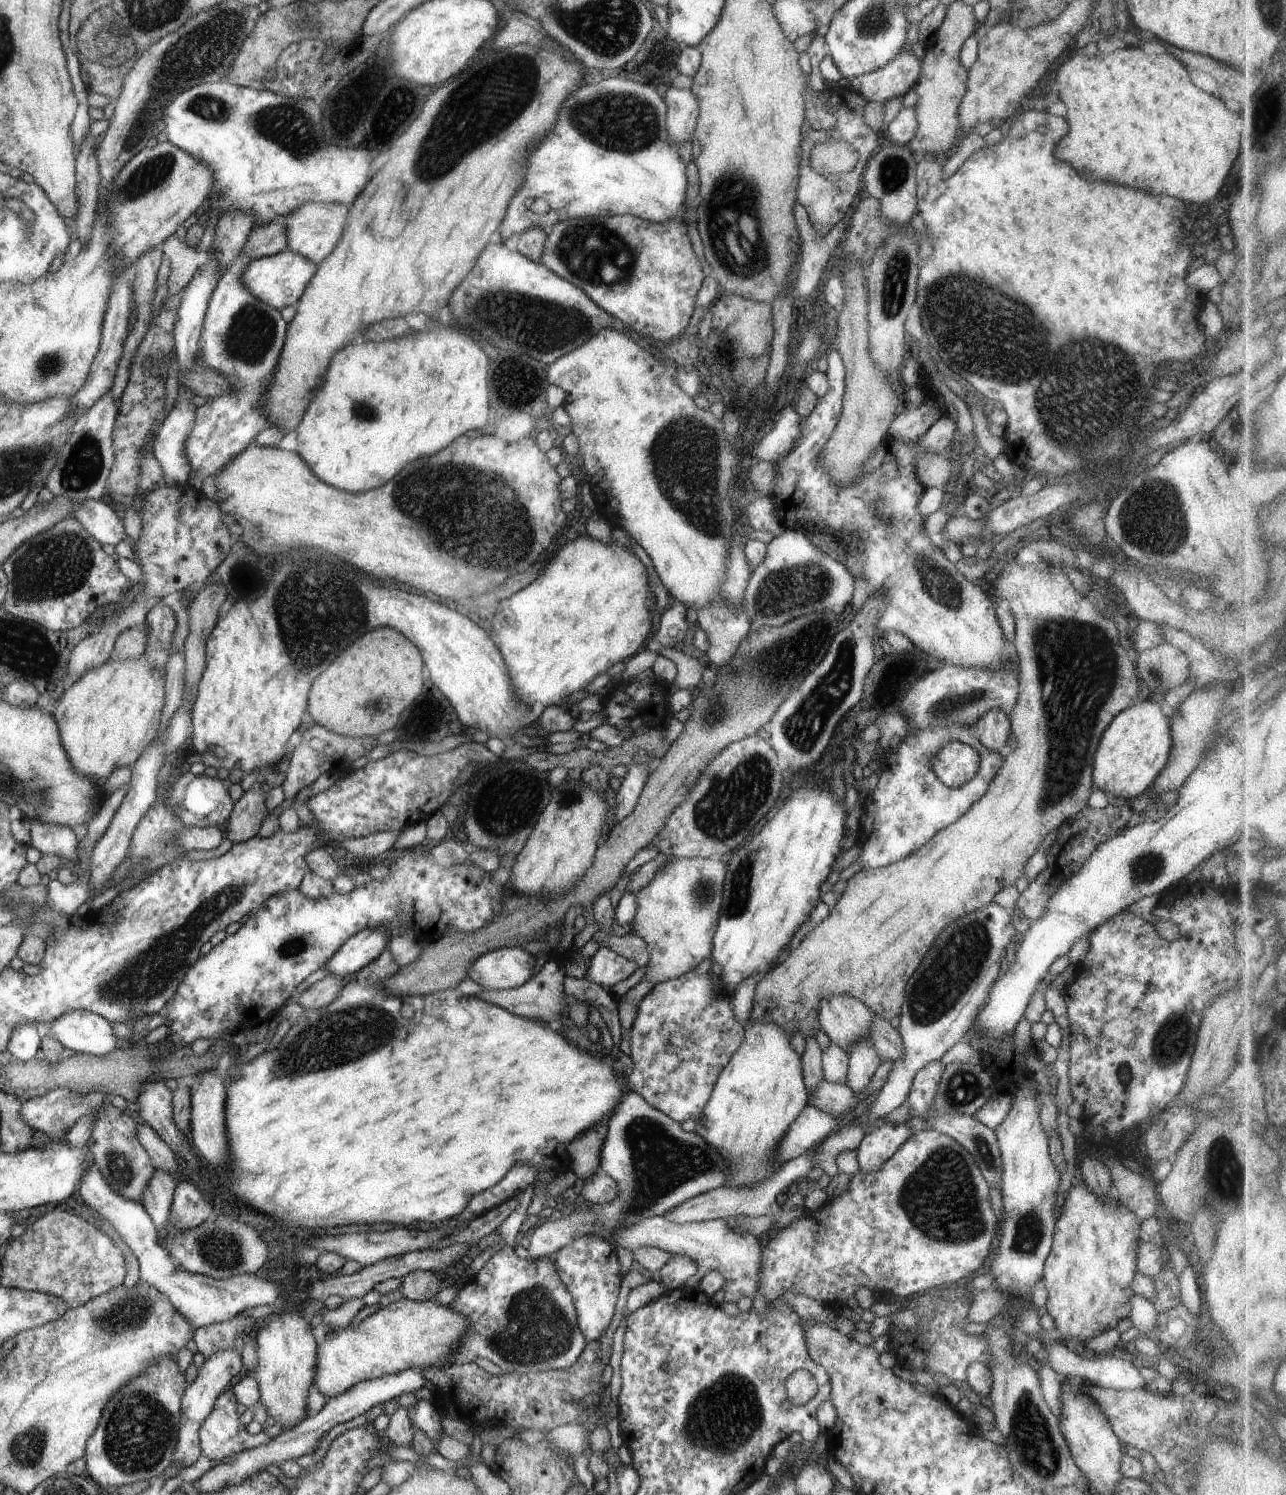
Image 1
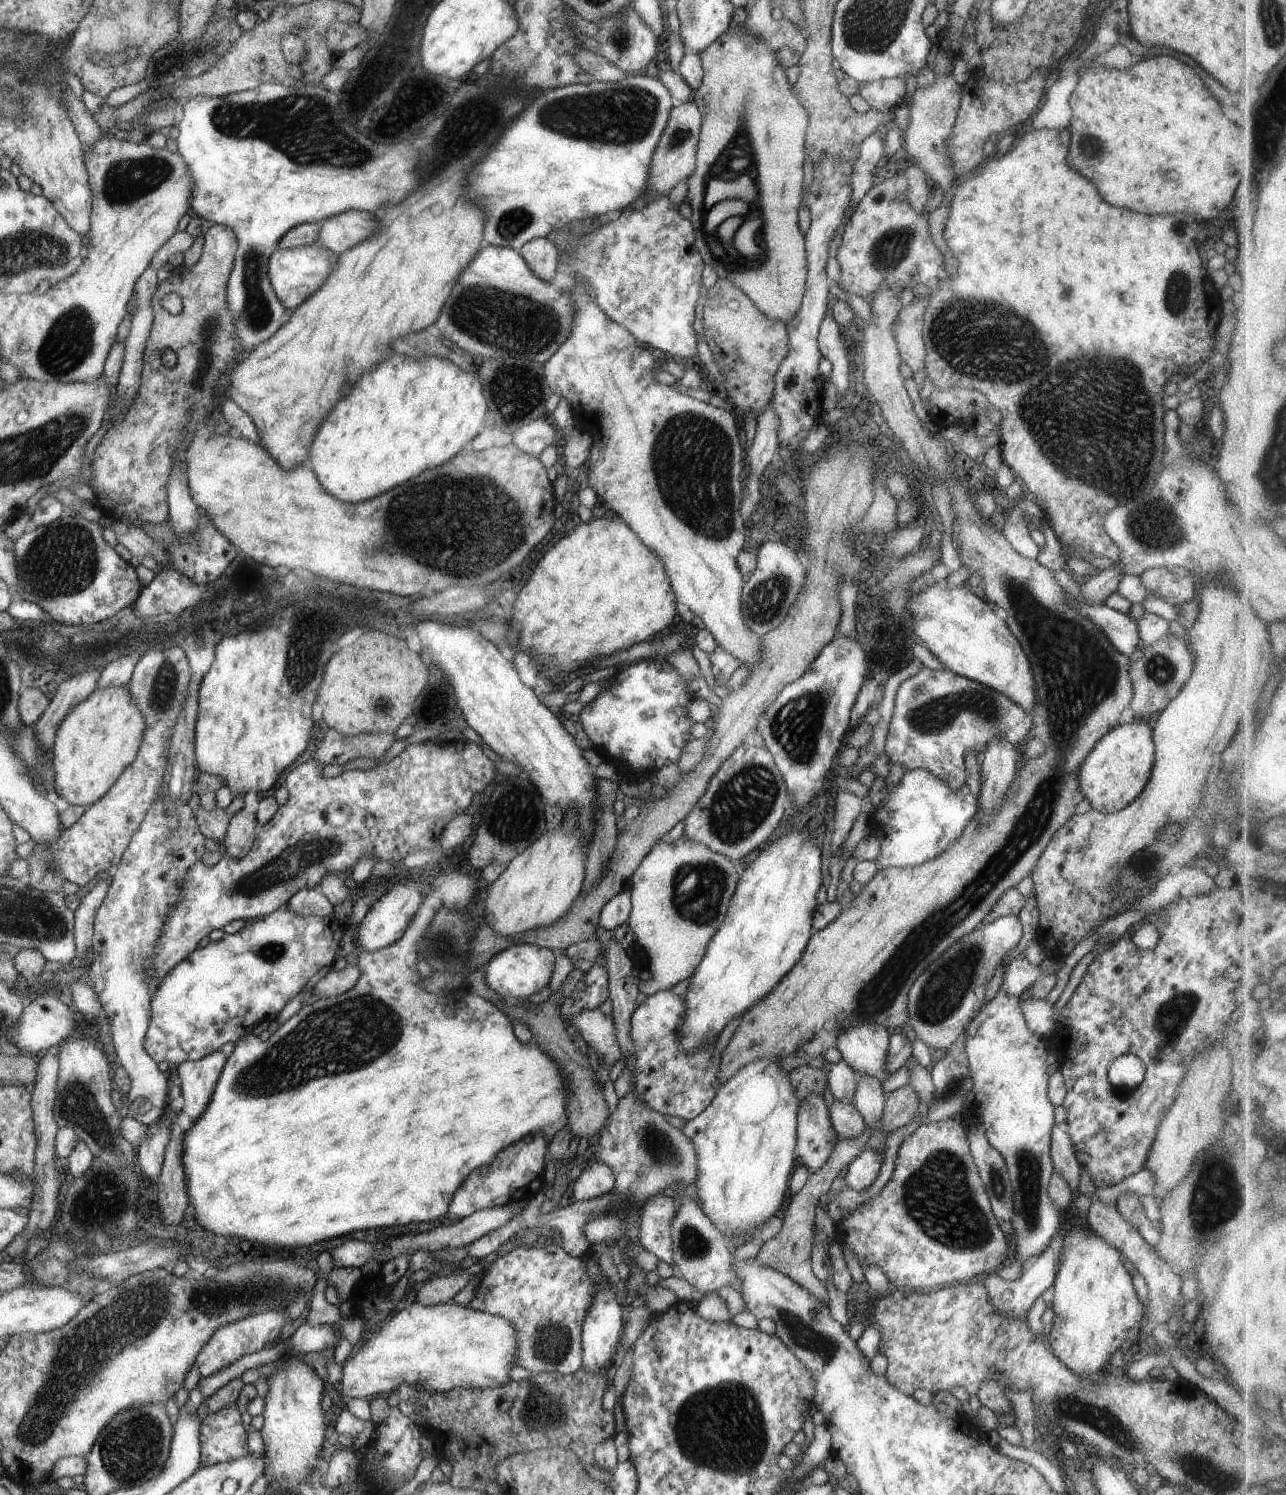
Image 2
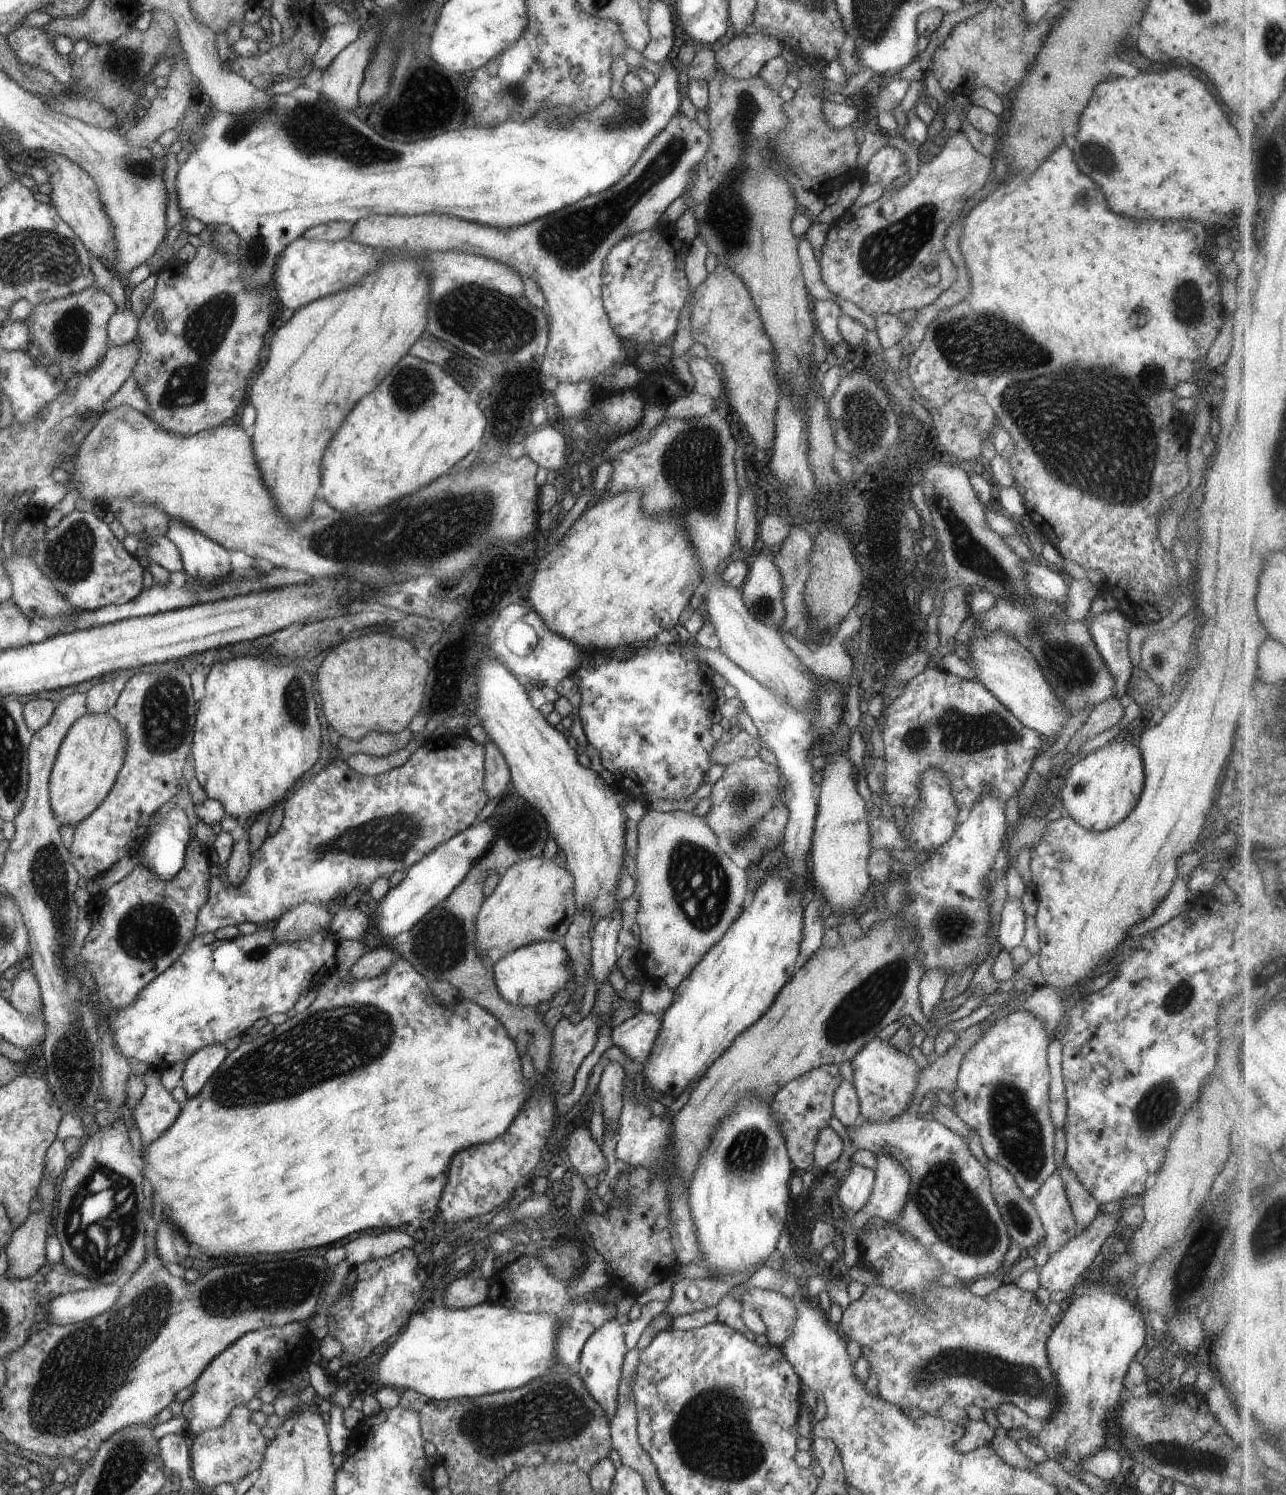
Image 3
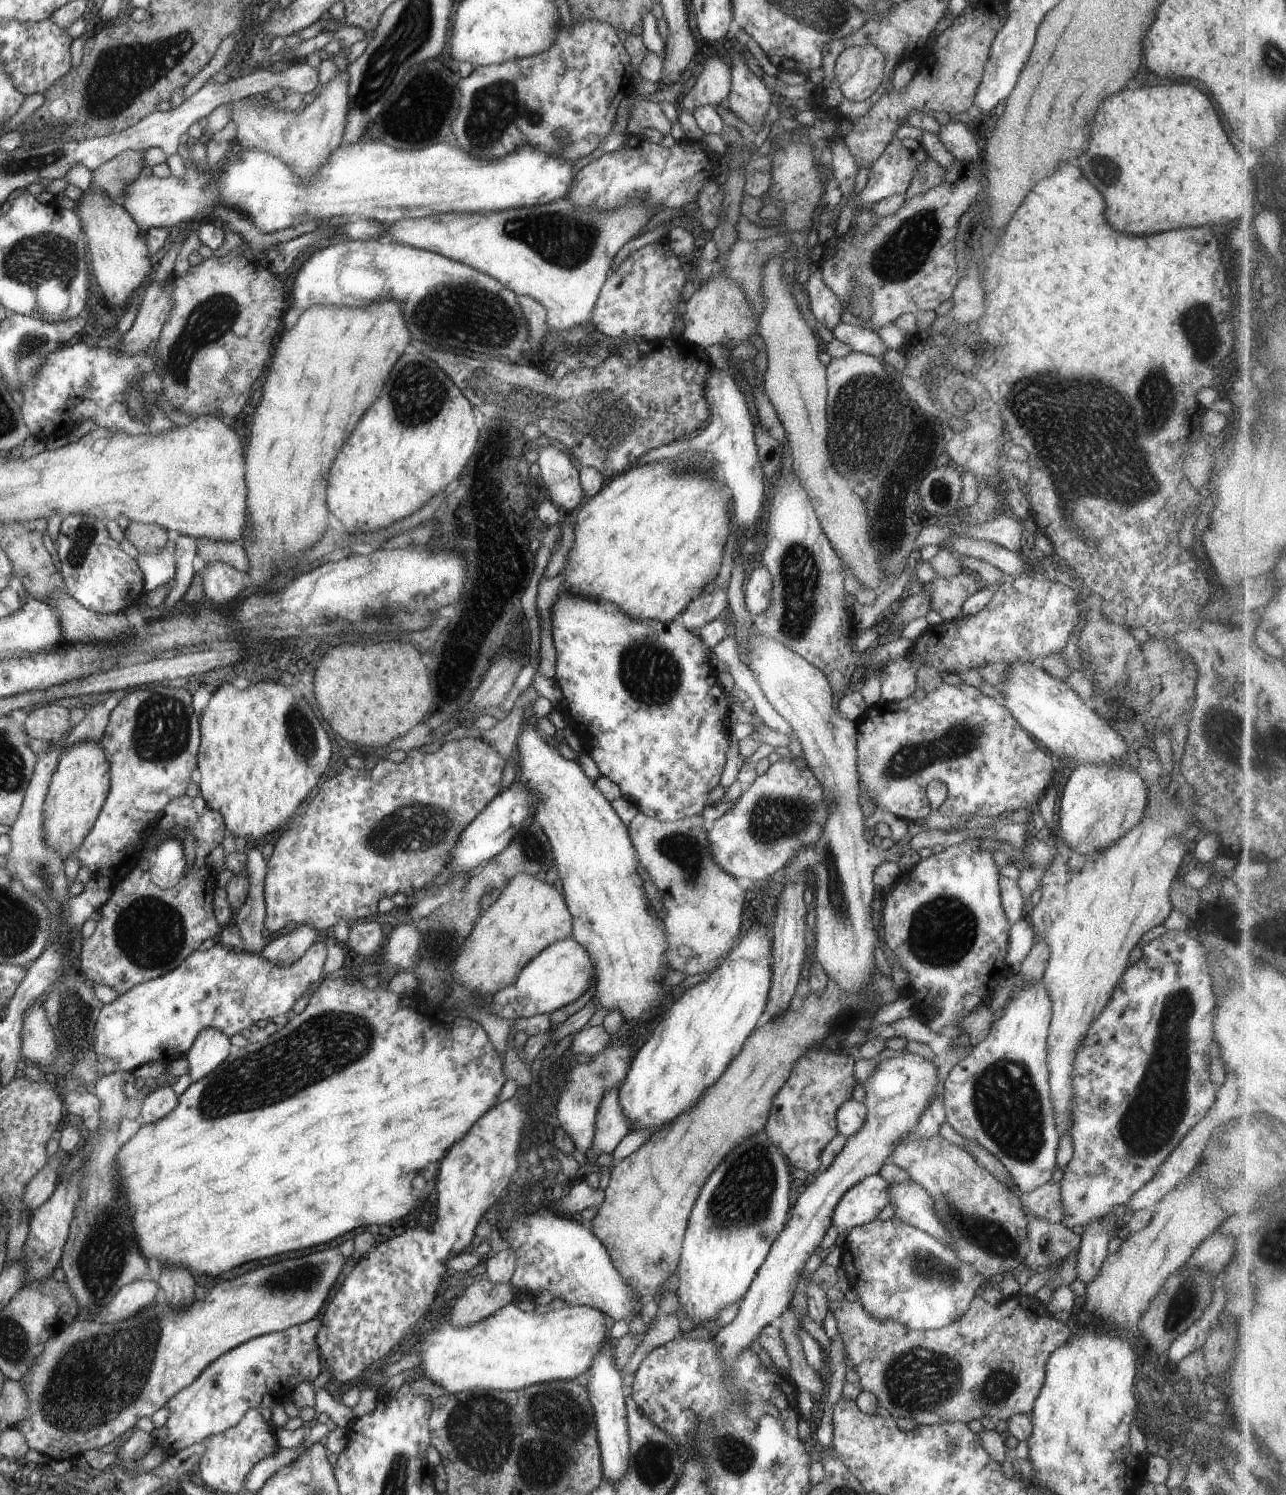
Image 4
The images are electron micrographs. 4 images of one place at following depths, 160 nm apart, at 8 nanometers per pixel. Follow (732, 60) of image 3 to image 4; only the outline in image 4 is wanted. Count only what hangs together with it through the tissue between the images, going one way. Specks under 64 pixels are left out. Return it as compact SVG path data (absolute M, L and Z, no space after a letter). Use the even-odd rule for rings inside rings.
M717 56L702 61L704 70L698 76L694 87L689 92L680 94L677 103L679 109L694 112L699 106L718 107L729 95L731 87L731 69L726 61Z

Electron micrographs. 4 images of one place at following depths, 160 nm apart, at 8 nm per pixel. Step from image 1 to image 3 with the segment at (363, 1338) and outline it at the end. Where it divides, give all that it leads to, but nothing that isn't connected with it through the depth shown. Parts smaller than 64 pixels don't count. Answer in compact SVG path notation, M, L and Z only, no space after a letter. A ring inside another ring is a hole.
M482 1303L475 1307L468 1307L467 1309L451 1309L450 1307L444 1308L428 1308L425 1312L414 1314L407 1322L406 1330L398 1337L398 1340L390 1347L387 1354L378 1362L377 1366L370 1368L367 1372L368 1380L372 1384L369 1390L374 1392L376 1389L384 1386L389 1386L399 1391L405 1389L417 1390L420 1394L426 1394L428 1398L433 1401L446 1401L451 1399L476 1398L482 1394L492 1394L492 1392L504 1392L504 1390L514 1390L518 1386L528 1384L530 1380L534 1380L536 1376L546 1374L546 1370L555 1362L555 1342L557 1339L557 1332L561 1320L550 1313L519 1313L515 1310L506 1308L492 1303Z

